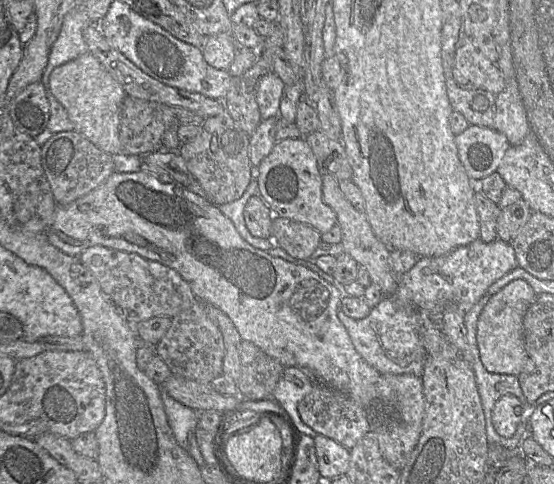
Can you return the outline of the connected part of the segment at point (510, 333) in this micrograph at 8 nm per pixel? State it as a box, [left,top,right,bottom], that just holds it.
[477,279,536,376]

